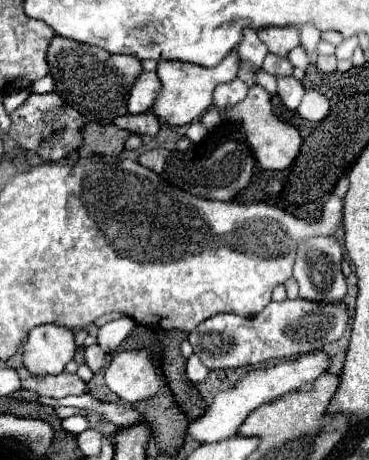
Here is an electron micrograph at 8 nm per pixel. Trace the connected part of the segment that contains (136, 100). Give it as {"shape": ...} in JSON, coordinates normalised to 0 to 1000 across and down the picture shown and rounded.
{"shape":[[[382,154],[382,163],[371,163],[360,193],[350,202],[350,220],[344,220],[350,246],[404,241],[431,193],[436,193],[436,180],[425,172],[425,159],[420,154]]]}

